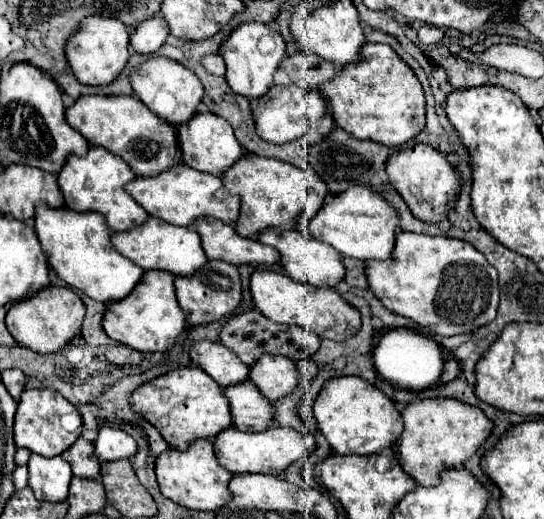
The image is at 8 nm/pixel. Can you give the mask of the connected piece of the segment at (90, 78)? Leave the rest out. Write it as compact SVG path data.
M89 16L83 20L77 34L67 40L65 46L67 62L81 84L87 86L105 86L111 84L125 68L129 60L129 30L117 18L103 18L103 16Z

